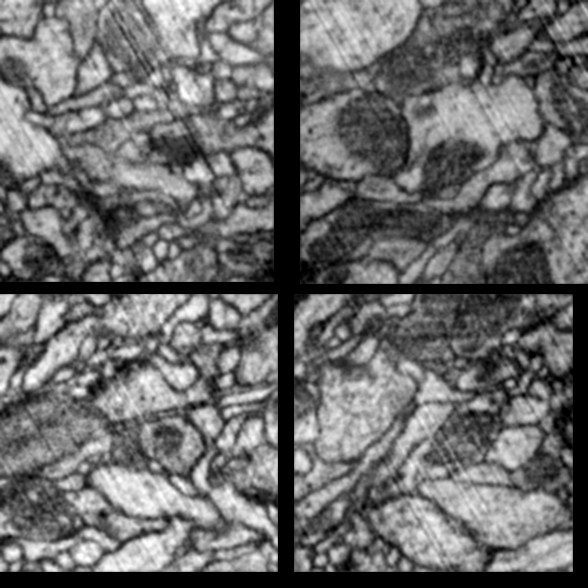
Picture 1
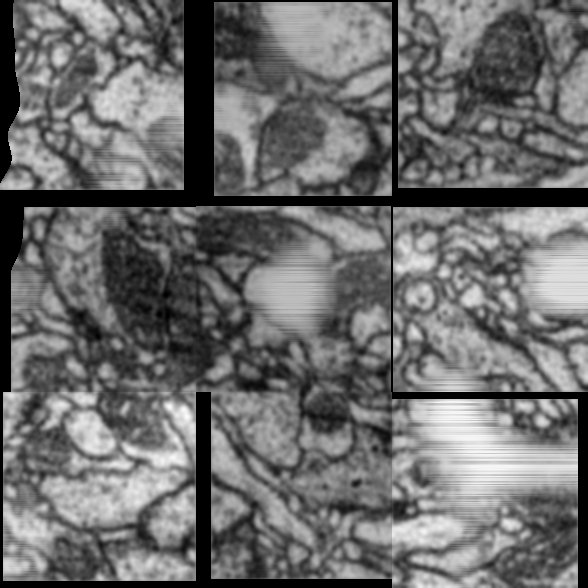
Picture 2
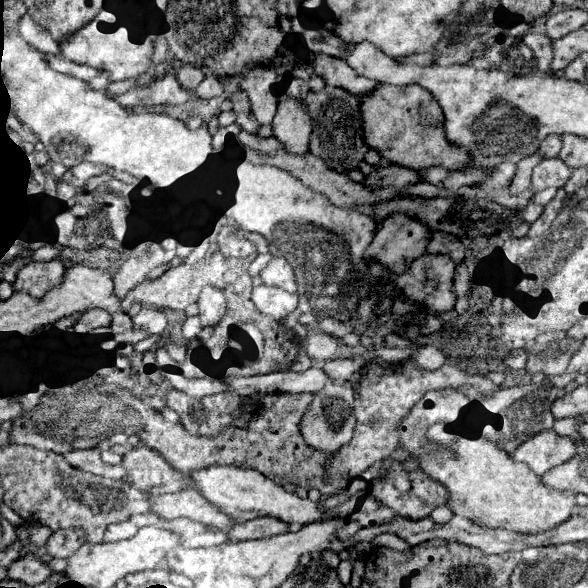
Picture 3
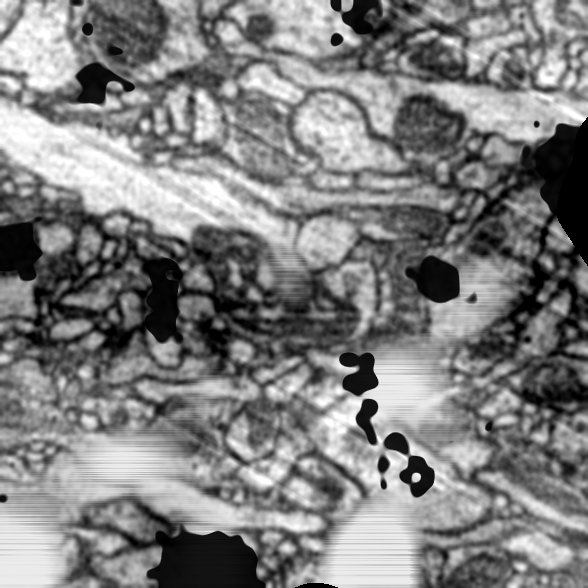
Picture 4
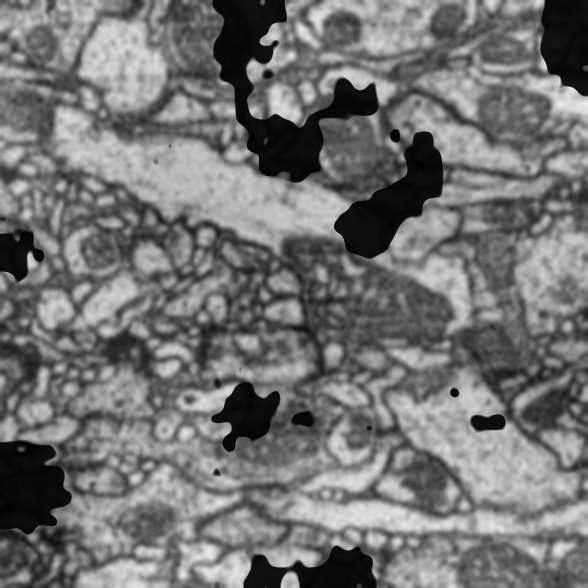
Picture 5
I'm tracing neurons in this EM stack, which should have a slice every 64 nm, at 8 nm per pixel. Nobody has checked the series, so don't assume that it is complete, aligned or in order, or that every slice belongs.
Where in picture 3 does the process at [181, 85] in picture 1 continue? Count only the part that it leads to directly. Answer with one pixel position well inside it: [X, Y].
[259, 83]

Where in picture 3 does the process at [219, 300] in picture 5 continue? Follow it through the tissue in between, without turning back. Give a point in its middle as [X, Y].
[211, 304]

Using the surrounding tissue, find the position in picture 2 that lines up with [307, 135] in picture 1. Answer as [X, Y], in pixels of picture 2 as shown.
[364, 148]

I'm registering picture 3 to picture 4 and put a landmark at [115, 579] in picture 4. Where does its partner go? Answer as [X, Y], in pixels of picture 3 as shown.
[190, 572]

